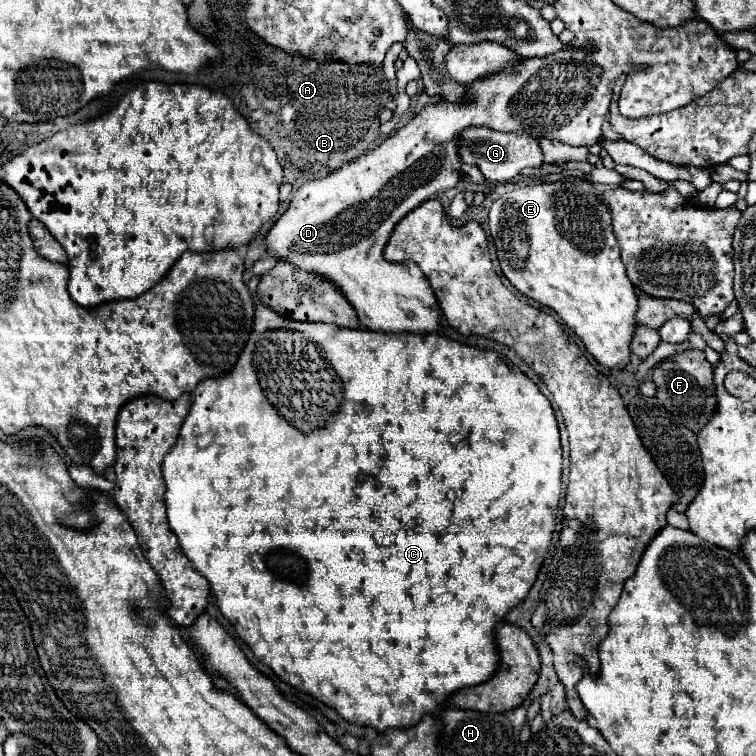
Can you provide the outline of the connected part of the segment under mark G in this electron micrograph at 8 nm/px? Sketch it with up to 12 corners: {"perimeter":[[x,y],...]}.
{"perimeter":[[486,126],[460,132],[460,160],[488,182],[542,166],[530,134]]}

